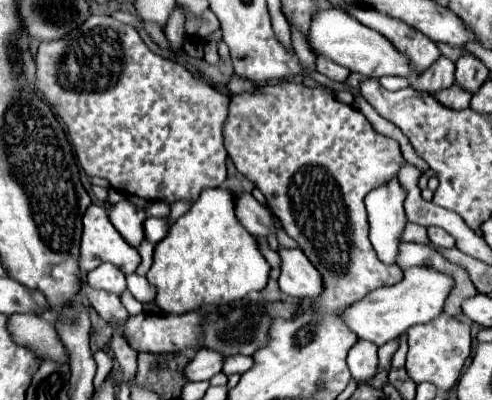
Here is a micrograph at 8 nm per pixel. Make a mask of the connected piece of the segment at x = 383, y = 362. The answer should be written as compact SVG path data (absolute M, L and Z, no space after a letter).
M398 339L388 341L386 345L382 345L382 347L378 349L378 373L380 373L380 371L388 371L388 369L390 369L392 355L394 355L394 351L396 351L396 349L398 349Z

